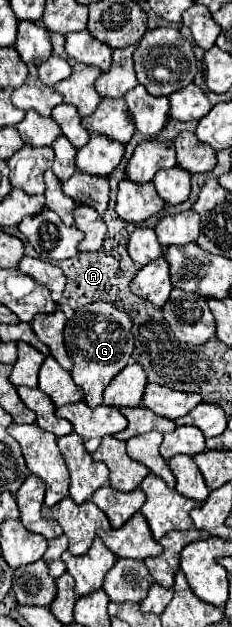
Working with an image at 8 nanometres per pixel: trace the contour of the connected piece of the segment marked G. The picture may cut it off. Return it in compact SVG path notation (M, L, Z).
M95 301L75 309L75 315L65 325L65 331L63 331L65 347L73 361L71 377L75 385L83 389L85 403L93 409L101 405L103 389L127 365L131 357L131 351L133 351L131 327L133 327L131 317L123 309L105 301Z

